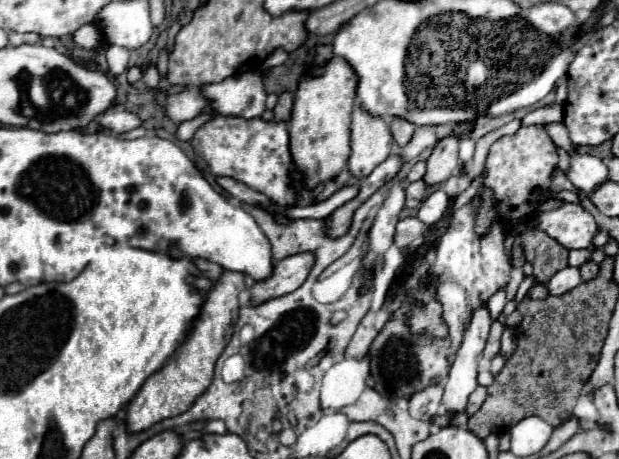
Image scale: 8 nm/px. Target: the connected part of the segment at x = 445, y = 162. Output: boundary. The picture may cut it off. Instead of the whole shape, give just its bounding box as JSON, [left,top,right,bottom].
[424,137,458,187]

